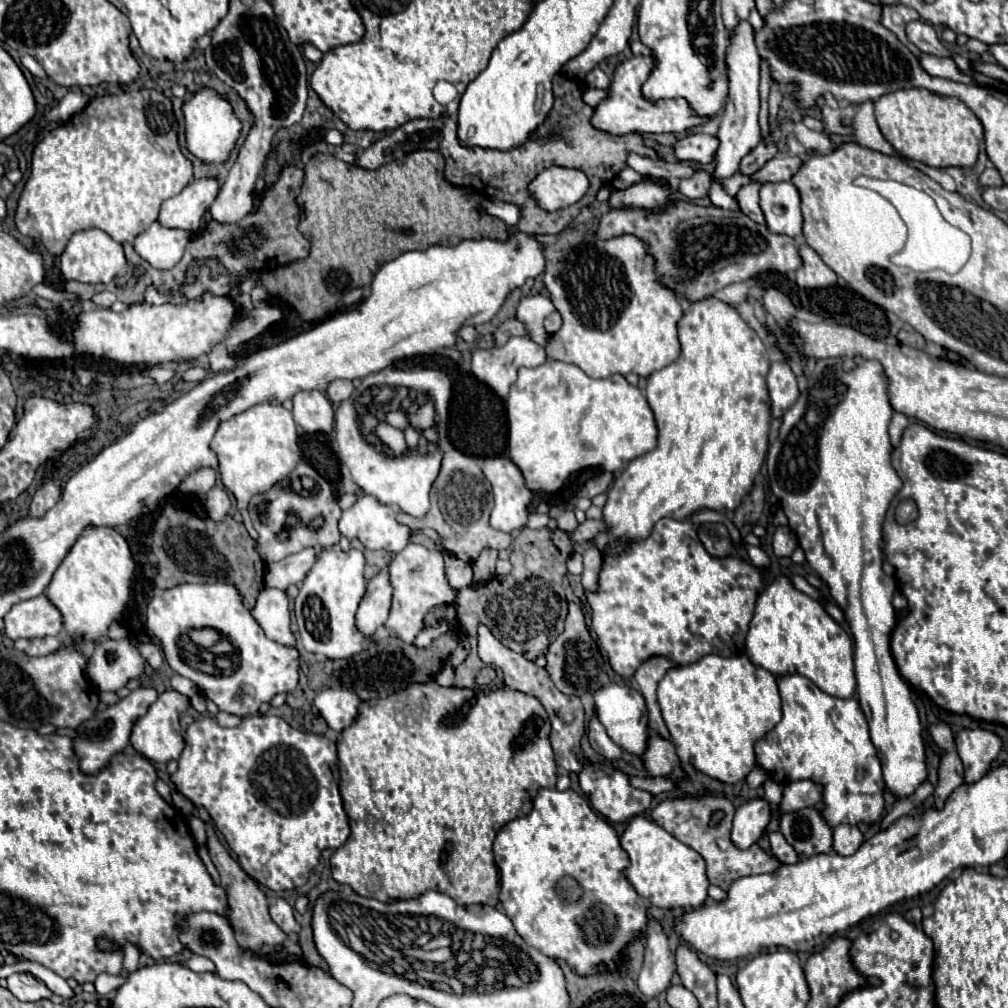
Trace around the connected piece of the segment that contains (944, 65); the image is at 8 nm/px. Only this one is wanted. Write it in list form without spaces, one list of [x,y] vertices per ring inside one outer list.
[[[921,52],[919,54],[919,64],[931,76],[947,78],[947,80],[953,80],[953,82],[963,82],[963,84],[969,84],[969,86],[975,86],[977,84],[977,80],[973,76],[961,72],[957,68],[955,60],[951,60],[951,58],[941,58],[941,56],[933,56],[933,54]]]

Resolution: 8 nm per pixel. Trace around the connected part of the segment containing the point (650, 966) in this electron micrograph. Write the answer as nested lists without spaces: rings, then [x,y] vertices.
[[[651,922],[643,970],[637,980],[639,990],[647,998],[657,998],[661,992],[669,988],[673,972],[675,972],[675,958],[669,948],[669,940],[661,932],[661,926],[657,922]]]

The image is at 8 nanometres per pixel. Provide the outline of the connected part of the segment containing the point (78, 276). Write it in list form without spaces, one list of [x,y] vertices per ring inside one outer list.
[[[97,228],[81,230],[81,232],[73,234],[73,238],[69,240],[59,262],[61,262],[61,272],[63,272],[65,280],[91,282],[91,284],[111,282],[115,276],[123,276],[127,270],[123,246],[119,242],[115,242],[107,232],[97,230]]]

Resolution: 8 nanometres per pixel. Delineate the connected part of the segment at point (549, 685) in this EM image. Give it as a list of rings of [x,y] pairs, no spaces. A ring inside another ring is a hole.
[[[485,626],[479,628],[479,656],[485,664],[493,664],[503,670],[505,684],[509,688],[517,688],[543,704],[551,722],[551,744],[555,738],[555,762],[569,772],[581,772],[585,766],[585,754],[581,748],[581,738],[585,734],[585,712],[581,700],[577,696],[567,696],[559,692],[545,668],[539,668],[531,660],[525,660],[521,654],[505,648]]]

